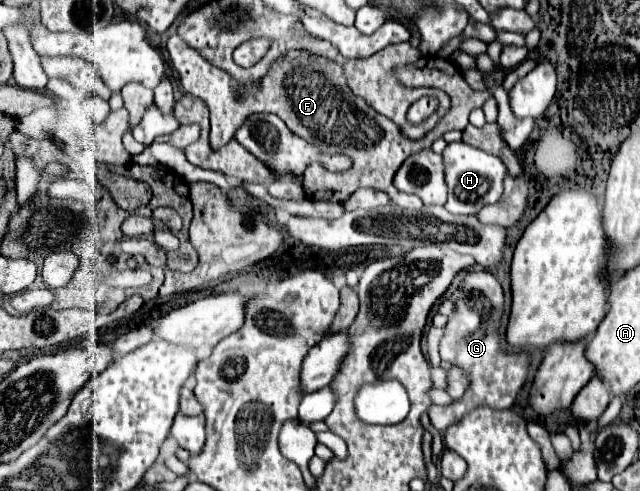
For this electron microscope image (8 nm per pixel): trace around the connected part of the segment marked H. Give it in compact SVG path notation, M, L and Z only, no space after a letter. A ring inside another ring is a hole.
M451 142L441 152L445 166L445 182L449 188L449 200L445 210L451 214L477 214L485 204L495 204L503 194L503 178L507 176L505 164L465 142Z

